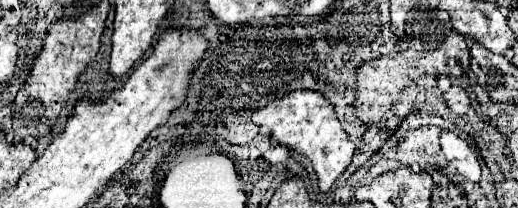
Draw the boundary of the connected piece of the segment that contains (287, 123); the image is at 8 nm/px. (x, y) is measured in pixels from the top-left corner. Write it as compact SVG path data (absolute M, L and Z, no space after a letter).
M292 91L286 97L276 99L266 107L254 111L252 117L258 125L270 127L274 141L286 145L288 149L294 149L296 153L302 153L312 161L322 191L328 191L352 161L354 143L342 129L332 103L318 91Z

